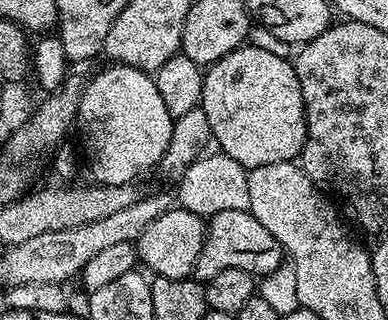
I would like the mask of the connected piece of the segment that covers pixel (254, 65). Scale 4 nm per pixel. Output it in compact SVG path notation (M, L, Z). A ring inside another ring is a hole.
M236 47L227 57L209 64L204 72L201 108L211 125L212 142L218 143L220 154L239 161L247 169L259 165L292 163L305 144L305 102L299 89L299 77L292 62L265 47Z

